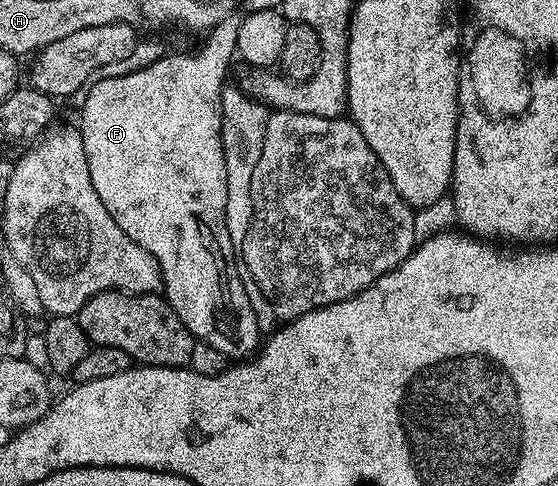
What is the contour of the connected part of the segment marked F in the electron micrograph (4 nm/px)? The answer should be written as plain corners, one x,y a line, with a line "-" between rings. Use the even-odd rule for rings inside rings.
228,19
224,27
216,27
213,31
207,32
208,44
201,51
194,52
193,55
165,53
160,59
150,63
148,68
138,69
137,72
126,76
110,77
109,79
97,78
87,88
84,102
79,108
81,111
80,123
78,123
82,145
85,147
86,162
89,166
90,181
93,182
94,190
102,199
103,205
114,217
114,221
118,223
123,233
126,233
126,237
130,237
136,246
146,249
146,252
154,257
160,266
163,279
162,294
174,309
174,313
178,313
178,317
184,322
188,332
199,342
218,350
228,361
247,360
256,354
262,343
260,323
256,320
255,309
252,308
251,298
253,296
244,287
242,271
238,266
238,251
230,241
230,233
226,233
226,157
222,149
222,93
226,86
224,74
227,73
228,66
231,65
236,55
238,29
236,23

